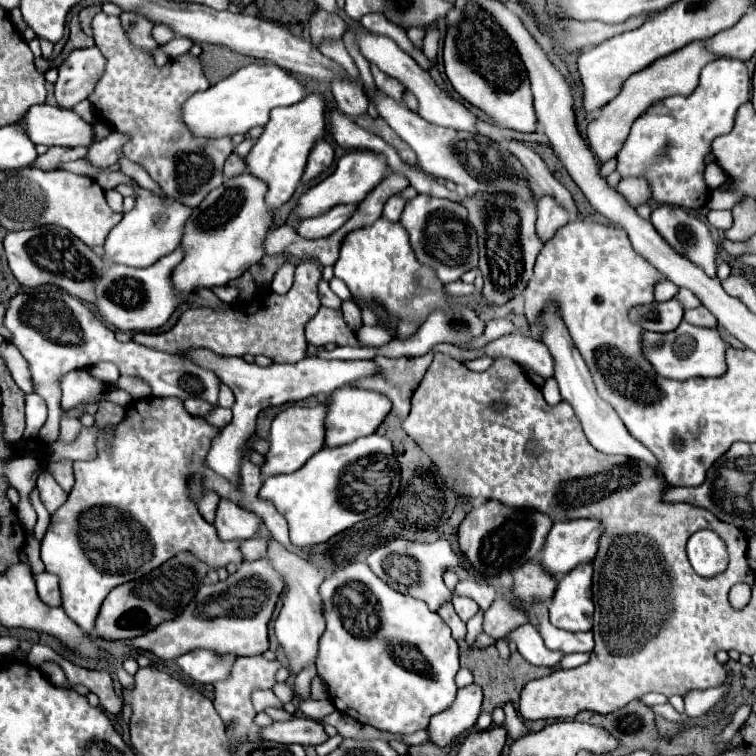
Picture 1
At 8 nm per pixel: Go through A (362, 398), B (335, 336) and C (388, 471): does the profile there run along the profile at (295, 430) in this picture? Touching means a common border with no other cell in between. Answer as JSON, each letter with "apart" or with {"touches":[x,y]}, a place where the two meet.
{"A":{"touches":[325,426]},"B":"apart","C":{"touches":[299,468]}}

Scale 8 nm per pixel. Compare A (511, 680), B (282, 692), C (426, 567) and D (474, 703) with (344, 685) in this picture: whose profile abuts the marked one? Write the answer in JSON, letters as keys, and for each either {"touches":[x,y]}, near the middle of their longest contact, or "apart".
{"A":{"touches":[459,658]},"B":"apart","C":{"touches":[399,591]},"D":{"touches":[442,709]}}

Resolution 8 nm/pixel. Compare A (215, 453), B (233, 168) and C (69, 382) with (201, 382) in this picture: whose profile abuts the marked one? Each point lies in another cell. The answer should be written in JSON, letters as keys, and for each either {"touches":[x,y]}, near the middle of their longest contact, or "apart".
{"A":{"touches":[198,366]},"B":"apart","C":{"touches":[60,383]}}

